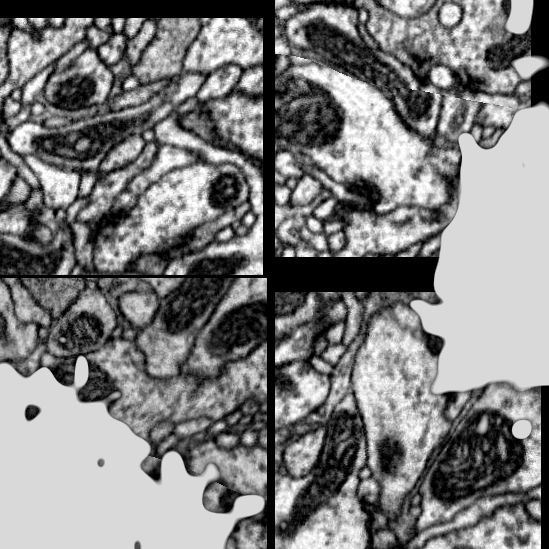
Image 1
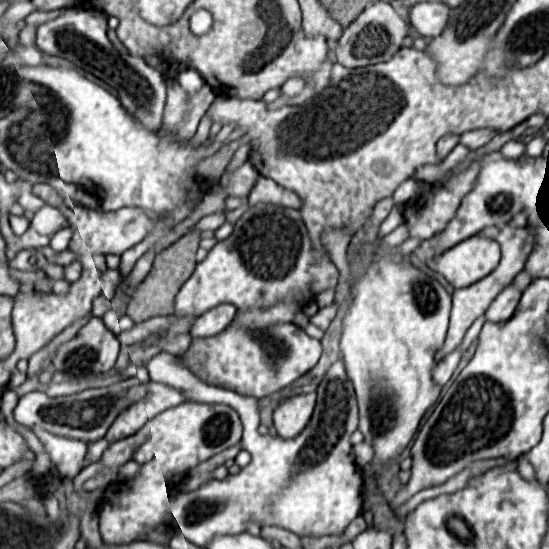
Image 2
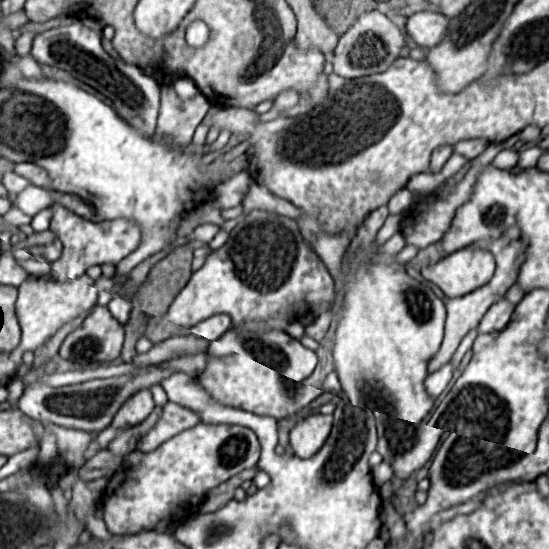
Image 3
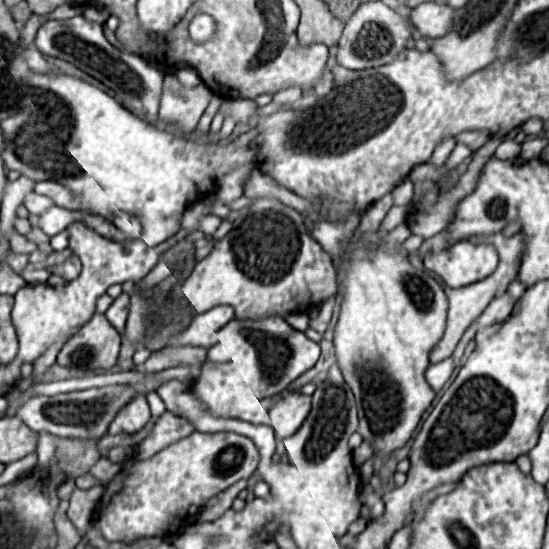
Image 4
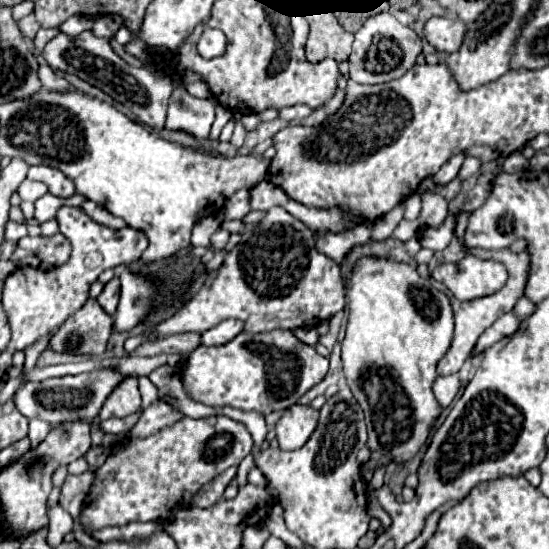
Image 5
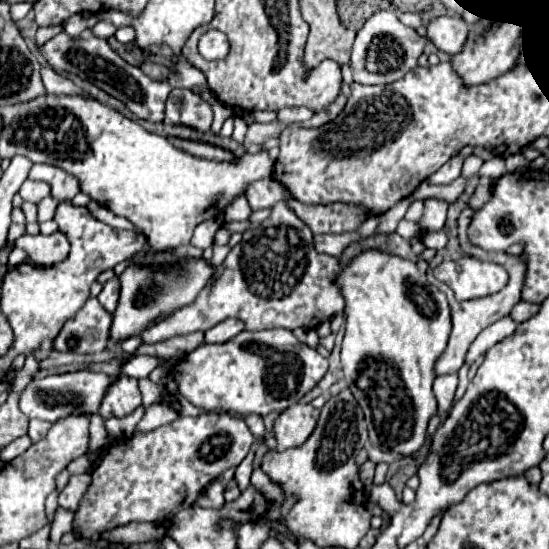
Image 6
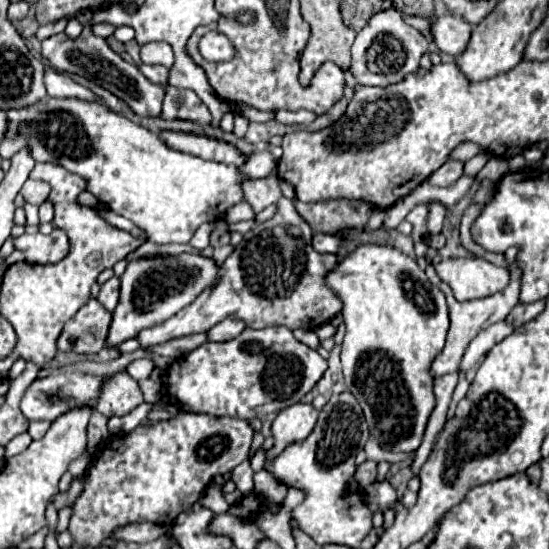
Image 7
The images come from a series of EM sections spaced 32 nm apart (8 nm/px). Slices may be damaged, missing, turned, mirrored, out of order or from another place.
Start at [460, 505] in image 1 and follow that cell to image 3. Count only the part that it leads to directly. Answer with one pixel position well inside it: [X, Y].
[491, 420]

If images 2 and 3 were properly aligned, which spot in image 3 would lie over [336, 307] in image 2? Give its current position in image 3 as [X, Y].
[331, 317]

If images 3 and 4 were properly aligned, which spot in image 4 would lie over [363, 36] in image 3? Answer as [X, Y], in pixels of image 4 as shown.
[365, 27]

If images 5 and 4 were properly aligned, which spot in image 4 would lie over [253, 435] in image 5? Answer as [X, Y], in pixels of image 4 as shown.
[262, 449]

